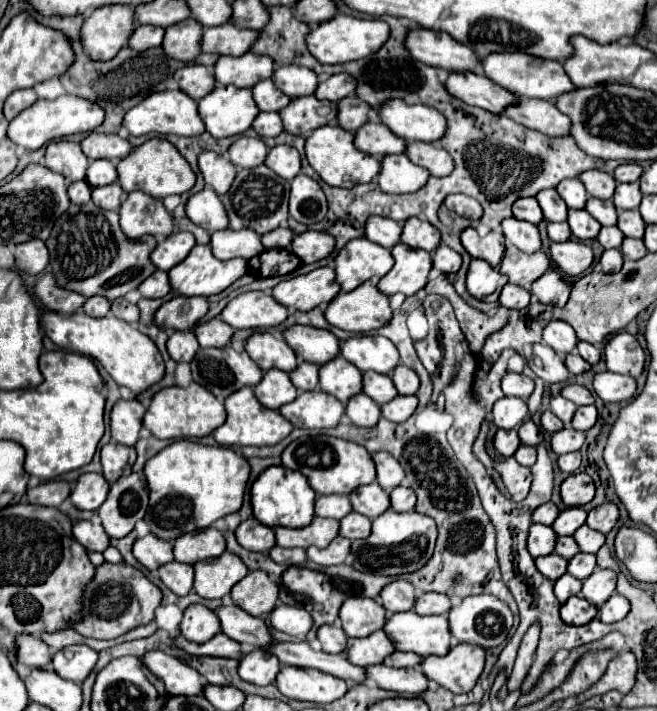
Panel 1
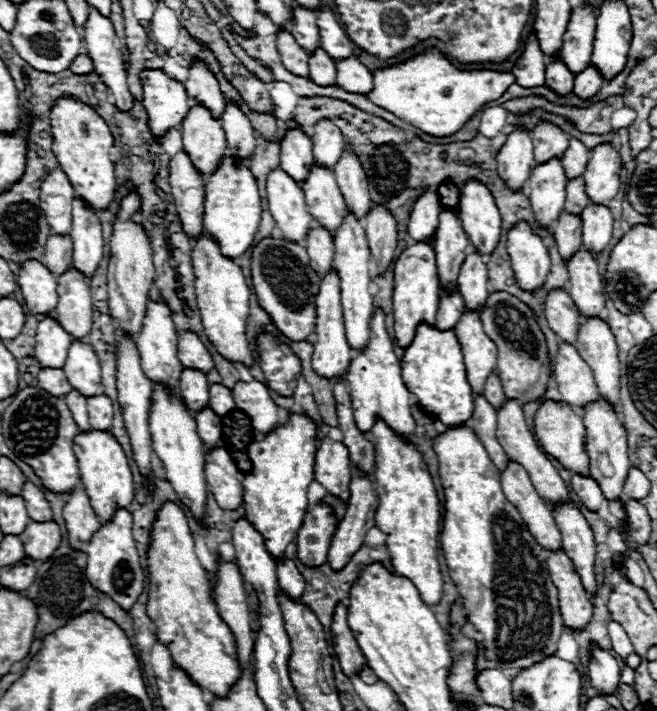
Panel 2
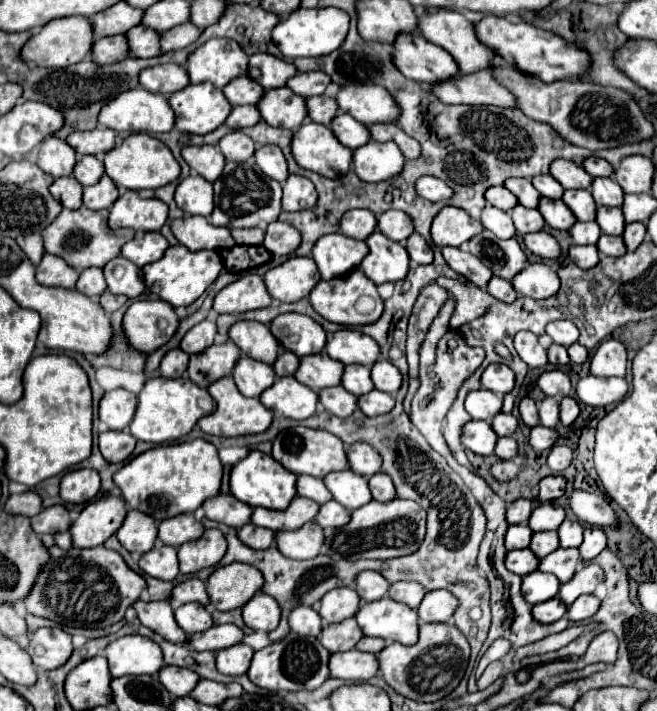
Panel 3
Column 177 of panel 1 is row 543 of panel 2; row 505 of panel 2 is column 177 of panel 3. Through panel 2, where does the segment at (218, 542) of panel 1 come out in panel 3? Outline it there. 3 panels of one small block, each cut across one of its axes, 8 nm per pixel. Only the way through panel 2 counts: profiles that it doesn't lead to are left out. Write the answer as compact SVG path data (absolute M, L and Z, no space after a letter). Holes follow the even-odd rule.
M182 512L182 516L172 516L170 520L162 520L158 526L158 540L174 548L178 548L188 540L196 540L200 536L202 536L202 524L190 512Z

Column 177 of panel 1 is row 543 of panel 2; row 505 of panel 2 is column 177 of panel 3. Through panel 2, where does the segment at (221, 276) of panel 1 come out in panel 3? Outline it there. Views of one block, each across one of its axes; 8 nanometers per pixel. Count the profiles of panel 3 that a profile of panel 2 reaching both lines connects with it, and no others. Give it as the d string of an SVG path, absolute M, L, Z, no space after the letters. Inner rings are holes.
M182 244L170 246L158 262L152 262L142 268L144 284L148 294L156 294L160 300L168 302L170 306L190 306L220 274L222 260L214 250L198 250L192 252Z

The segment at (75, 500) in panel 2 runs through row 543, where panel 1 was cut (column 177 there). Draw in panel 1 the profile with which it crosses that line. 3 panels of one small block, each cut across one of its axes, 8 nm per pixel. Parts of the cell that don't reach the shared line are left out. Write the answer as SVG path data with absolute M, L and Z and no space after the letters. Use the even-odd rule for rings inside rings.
M188 64L180 70L176 70L174 80L178 82L178 88L196 102L200 98L204 98L216 86L214 76L210 76L210 68L206 68L202 64Z

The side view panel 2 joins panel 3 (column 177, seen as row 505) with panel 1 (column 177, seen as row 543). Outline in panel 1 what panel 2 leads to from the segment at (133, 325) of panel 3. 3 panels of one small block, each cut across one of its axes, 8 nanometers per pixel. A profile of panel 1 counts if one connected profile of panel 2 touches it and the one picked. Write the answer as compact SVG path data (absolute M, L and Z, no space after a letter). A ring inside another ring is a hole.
M174 296L166 300L154 314L154 324L162 330L192 330L196 322L208 312L206 298Z

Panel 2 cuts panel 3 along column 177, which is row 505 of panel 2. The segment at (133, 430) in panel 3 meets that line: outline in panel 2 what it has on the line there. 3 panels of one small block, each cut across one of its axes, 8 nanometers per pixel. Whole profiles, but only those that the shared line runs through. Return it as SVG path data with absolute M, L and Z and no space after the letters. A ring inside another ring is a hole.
M382 418L370 430L376 448L374 482L380 496L376 510L376 526L386 534L386 546L392 554L392 568L396 574L406 576L418 588L428 606L438 604L442 596L442 572L438 564L438 534L440 534L440 500L430 476L422 462L416 444L402 440Z

